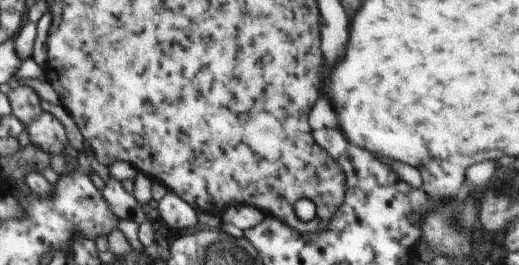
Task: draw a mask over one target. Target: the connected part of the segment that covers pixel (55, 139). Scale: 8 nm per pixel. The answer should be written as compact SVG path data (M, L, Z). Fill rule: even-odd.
M44 112L42 117L39 117L33 124L28 126L28 134L32 145L41 148L50 155L60 155L64 153L66 147L68 147L68 143L72 143L72 141L68 140L68 132L64 125L62 125L60 119L49 112Z

